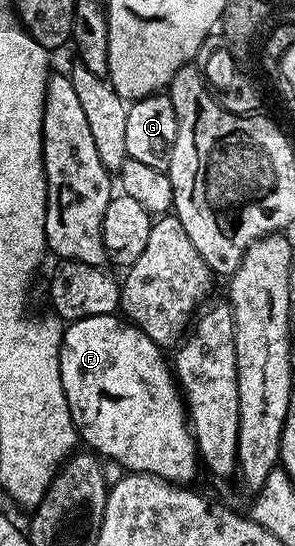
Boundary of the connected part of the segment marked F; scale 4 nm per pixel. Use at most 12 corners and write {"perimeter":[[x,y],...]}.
{"perimeter":[[71,321],[60,379],[87,450],[190,483],[200,469],[160,346]]}

